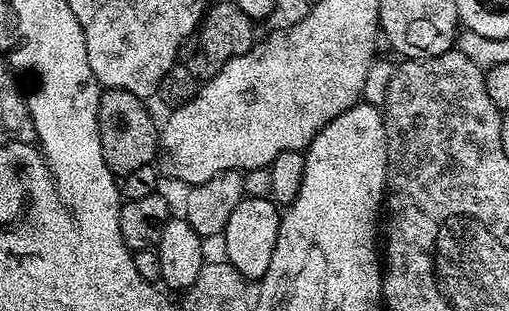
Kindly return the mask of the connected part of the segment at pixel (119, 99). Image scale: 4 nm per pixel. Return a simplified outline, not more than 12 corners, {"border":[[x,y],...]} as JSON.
{"border":[[106,89],[99,144],[115,176],[150,165],[159,126],[142,99]]}

